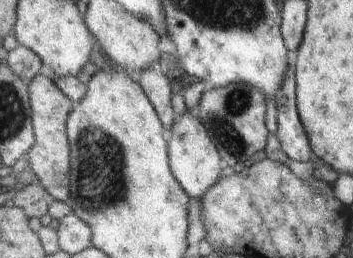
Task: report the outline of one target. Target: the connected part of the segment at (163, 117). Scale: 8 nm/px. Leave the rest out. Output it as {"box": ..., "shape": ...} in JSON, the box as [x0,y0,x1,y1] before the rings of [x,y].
{"box":[136,68,176,141],"shape":[[[149,68],[140,71],[136,76],[136,80],[143,91],[146,92],[154,110],[158,112],[162,127],[165,129],[165,138],[169,141],[171,127],[173,127],[176,120],[169,79],[158,68]]]}

